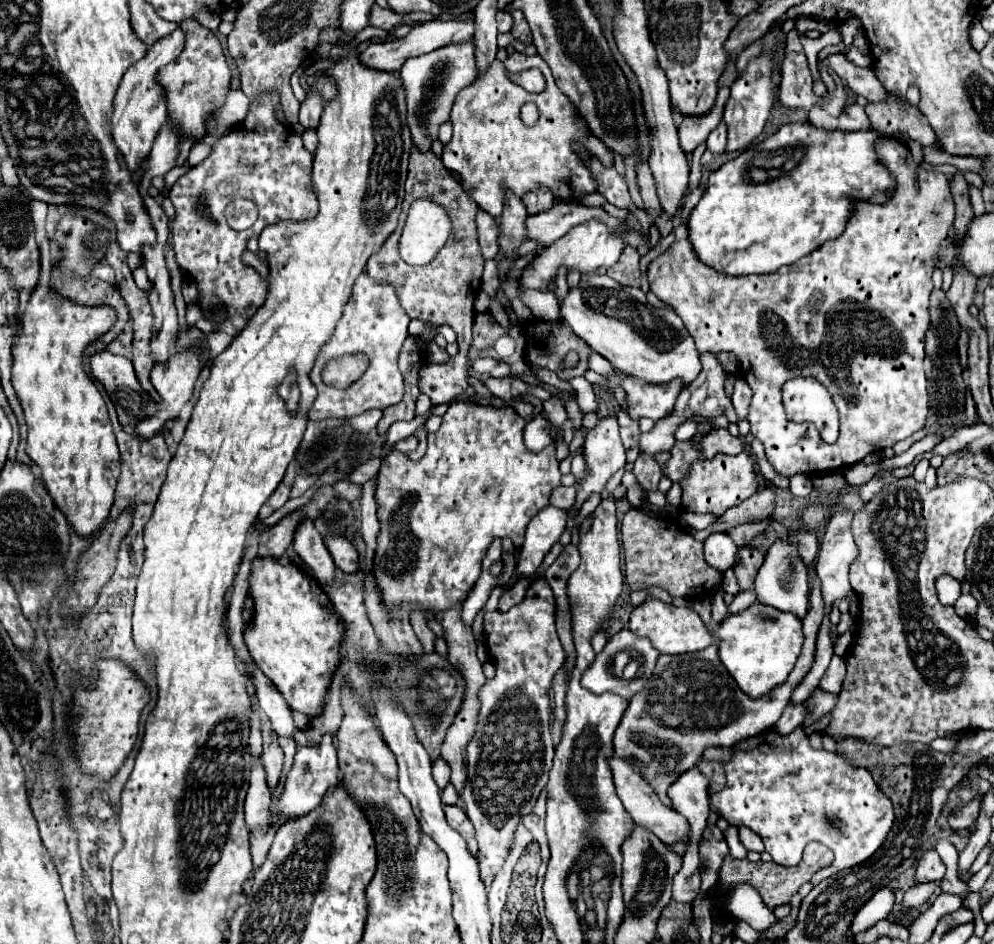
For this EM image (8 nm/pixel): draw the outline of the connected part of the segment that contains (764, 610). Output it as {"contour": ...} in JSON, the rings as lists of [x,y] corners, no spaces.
{"contour":[[[760,602],[736,616],[728,616],[712,634],[720,640],[720,660],[734,676],[738,686],[750,696],[758,698],[788,680],[804,644],[802,618],[782,612]]]}

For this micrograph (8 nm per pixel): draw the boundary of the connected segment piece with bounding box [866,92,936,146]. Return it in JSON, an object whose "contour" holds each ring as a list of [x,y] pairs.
{"contour":[[[886,92],[884,102],[868,102],[866,114],[872,126],[882,134],[896,136],[896,132],[908,132],[908,136],[912,140],[918,140],[922,146],[934,146],[936,134],[930,128],[926,116],[922,116],[922,112],[918,112],[916,106],[908,104],[892,92]]]}

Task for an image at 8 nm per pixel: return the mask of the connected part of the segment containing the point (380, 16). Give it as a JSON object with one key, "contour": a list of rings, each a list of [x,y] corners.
{"contour":[[[378,4],[372,6],[372,14],[370,14],[370,24],[376,26],[376,28],[382,28],[386,32],[394,30],[396,26],[400,24],[412,24],[412,22],[428,22],[428,20],[434,20],[434,16],[430,14],[422,14],[422,12],[414,12],[414,14],[396,14],[396,12],[390,12],[390,10],[384,10],[380,8]]]}

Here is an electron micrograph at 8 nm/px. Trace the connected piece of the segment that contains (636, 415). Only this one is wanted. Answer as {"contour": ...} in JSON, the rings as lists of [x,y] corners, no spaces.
{"contour":[[[630,376],[622,380],[622,388],[628,394],[626,412],[636,422],[640,418],[652,418],[652,420],[664,418],[674,408],[678,392],[682,392],[678,380],[674,384],[664,384],[662,388],[658,388],[654,384],[642,384],[638,380],[632,380]]]}

